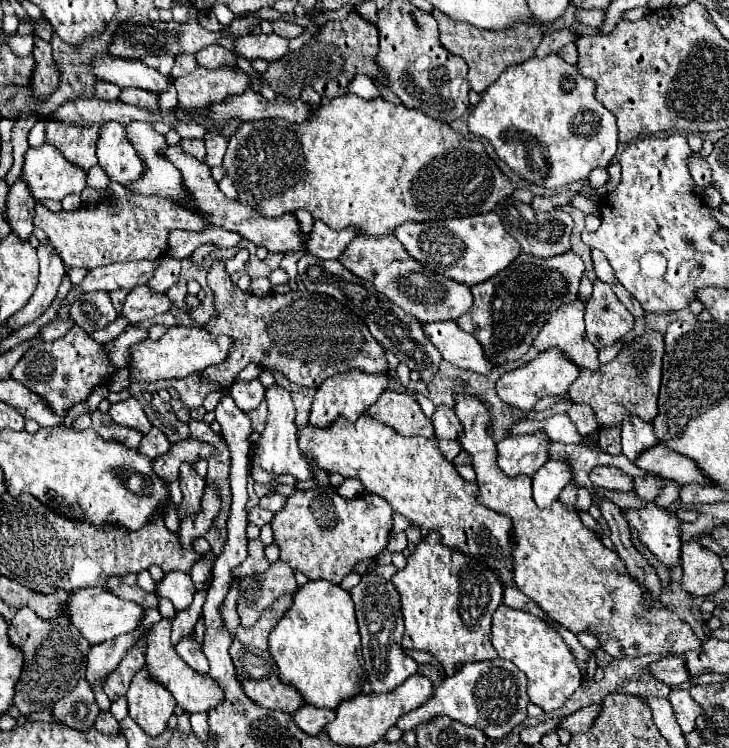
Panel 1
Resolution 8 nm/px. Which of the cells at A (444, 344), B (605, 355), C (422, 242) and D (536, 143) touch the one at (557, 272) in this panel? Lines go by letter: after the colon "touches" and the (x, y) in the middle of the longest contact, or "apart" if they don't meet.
A: touches (476, 340)
B: apart
C: touches (499, 272)
D: apart

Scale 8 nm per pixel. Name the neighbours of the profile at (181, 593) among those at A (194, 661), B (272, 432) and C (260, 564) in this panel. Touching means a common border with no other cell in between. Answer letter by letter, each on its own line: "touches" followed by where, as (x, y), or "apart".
A: apart
B: apart
C: apart

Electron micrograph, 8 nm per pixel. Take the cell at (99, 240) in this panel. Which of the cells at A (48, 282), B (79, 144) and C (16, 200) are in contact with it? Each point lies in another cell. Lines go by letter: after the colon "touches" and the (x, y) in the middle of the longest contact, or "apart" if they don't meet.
A: touches (58, 253)
B: apart
C: touches (34, 215)

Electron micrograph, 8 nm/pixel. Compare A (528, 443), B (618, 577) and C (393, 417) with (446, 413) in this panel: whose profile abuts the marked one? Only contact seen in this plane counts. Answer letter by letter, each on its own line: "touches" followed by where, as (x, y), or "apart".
A: apart
B: touches (459, 421)
C: touches (432, 427)

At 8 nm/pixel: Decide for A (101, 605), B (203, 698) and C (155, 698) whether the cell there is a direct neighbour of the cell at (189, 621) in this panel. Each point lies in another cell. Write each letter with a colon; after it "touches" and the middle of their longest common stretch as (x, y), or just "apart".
A: apart
B: touches (170, 633)
C: apart

